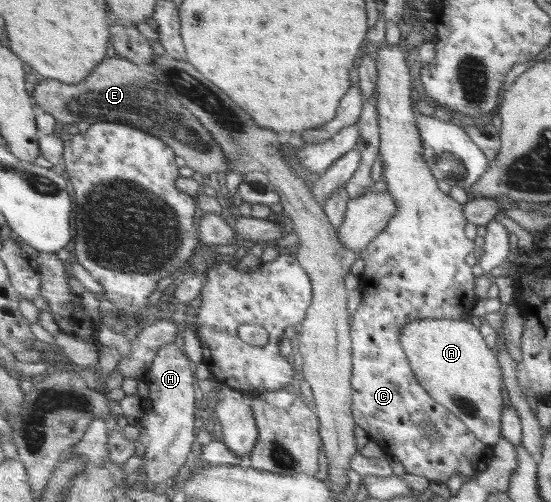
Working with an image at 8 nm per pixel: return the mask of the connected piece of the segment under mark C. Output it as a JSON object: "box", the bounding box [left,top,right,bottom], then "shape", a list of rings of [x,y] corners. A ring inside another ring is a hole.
{"box":[352,43,494,483],"shape":[[[382,43],[379,46],[379,51],[377,51],[377,63],[375,63],[375,68],[377,68],[377,114],[379,114],[379,137],[380,146],[378,149],[378,155],[383,161],[383,171],[382,178],[383,181],[387,183],[389,194],[393,195],[393,198],[399,204],[399,211],[395,213],[395,216],[388,221],[385,229],[368,245],[367,248],[363,248],[358,251],[360,257],[365,261],[363,274],[359,276],[358,287],[360,288],[362,300],[360,305],[357,306],[355,311],[355,316],[353,317],[352,329],[352,413],[355,415],[356,425],[362,427],[366,432],[371,441],[375,442],[383,451],[383,455],[387,459],[395,457],[401,461],[401,465],[405,468],[406,473],[411,473],[411,475],[421,475],[429,481],[441,481],[441,483],[447,483],[452,479],[452,476],[456,473],[464,475],[466,481],[471,481],[476,475],[483,473],[487,469],[489,462],[494,453],[494,446],[485,444],[476,437],[476,434],[472,432],[462,422],[458,417],[455,417],[444,405],[437,402],[417,381],[416,374],[413,373],[411,363],[408,361],[408,356],[404,352],[404,346],[400,342],[400,334],[403,332],[405,326],[408,325],[410,321],[417,321],[418,319],[462,319],[461,317],[466,317],[471,315],[468,311],[471,311],[477,303],[477,295],[475,295],[475,275],[473,275],[473,269],[465,263],[465,257],[471,255],[475,251],[475,243],[469,241],[463,233],[465,225],[467,225],[467,218],[464,216],[464,209],[457,203],[457,200],[447,197],[443,191],[437,189],[437,181],[433,179],[429,167],[427,167],[428,162],[424,160],[423,155],[423,145],[421,143],[420,129],[417,126],[417,121],[413,117],[413,109],[411,109],[411,93],[409,93],[409,69],[403,61],[403,55],[401,55],[401,49],[399,46],[388,46]],[[422,421],[430,421],[432,425],[436,426],[436,435],[426,436],[424,429],[421,429]]]}

